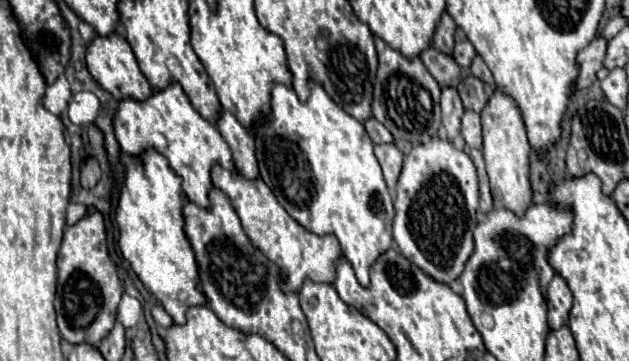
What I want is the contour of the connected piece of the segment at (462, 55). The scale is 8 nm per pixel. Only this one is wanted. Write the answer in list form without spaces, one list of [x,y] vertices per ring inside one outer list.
[[[462,41],[462,43],[456,43],[456,45],[454,45],[452,57],[454,57],[454,61],[456,61],[460,67],[470,67],[474,55],[476,55],[476,51],[474,51],[474,47],[472,47],[470,41]]]

